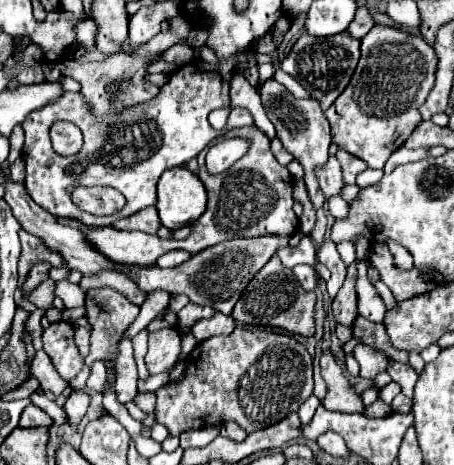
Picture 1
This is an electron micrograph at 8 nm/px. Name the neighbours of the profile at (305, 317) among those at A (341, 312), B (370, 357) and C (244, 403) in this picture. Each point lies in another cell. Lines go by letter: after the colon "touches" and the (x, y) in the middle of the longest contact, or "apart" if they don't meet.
A: apart
B: apart
C: touches (268, 326)

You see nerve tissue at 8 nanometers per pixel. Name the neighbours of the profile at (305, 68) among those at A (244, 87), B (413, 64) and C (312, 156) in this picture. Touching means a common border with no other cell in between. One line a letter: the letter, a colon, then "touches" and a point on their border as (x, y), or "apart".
A: apart
B: touches (351, 77)
C: touches (319, 103)

